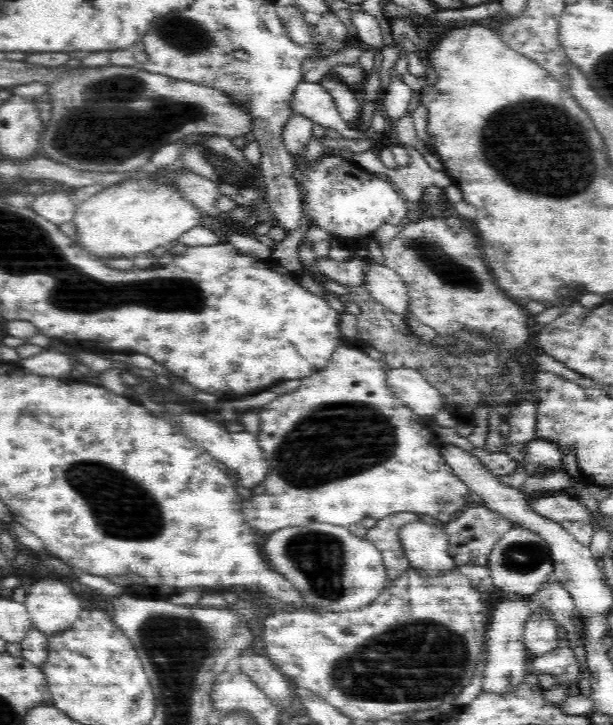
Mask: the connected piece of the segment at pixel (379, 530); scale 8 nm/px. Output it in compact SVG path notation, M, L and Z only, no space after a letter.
M396 512L382 520L378 520L372 528L368 528L366 538L376 543L384 559L388 580L395 579L410 566L402 548L398 531L404 524L418 522L420 516L414 512Z

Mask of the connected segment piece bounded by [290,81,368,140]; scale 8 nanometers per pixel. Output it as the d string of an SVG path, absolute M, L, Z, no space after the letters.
M300 82L292 94L290 104L294 115L304 116L315 124L326 128L328 132L337 133L337 136L349 140L368 139L366 130L352 129L342 119L334 98L330 96L323 83Z

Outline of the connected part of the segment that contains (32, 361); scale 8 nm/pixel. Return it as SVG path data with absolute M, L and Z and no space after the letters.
M50 348L22 360L22 370L34 370L34 374L54 374L54 378L66 374L73 369L73 356L60 353Z

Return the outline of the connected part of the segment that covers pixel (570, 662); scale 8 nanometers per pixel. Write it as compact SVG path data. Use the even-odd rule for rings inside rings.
M561 630L558 646L552 652L548 652L547 656L536 657L529 662L529 672L537 675L550 674L556 680L555 684L566 686L566 684L572 684L581 671L573 648L570 647L568 639L562 637L563 634L566 633Z

